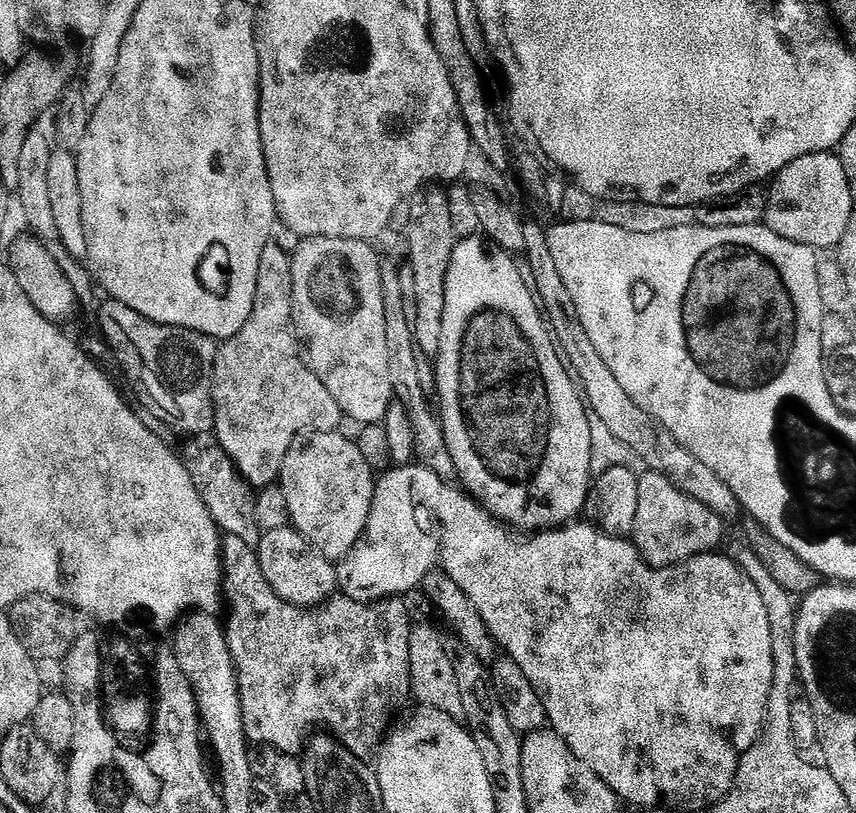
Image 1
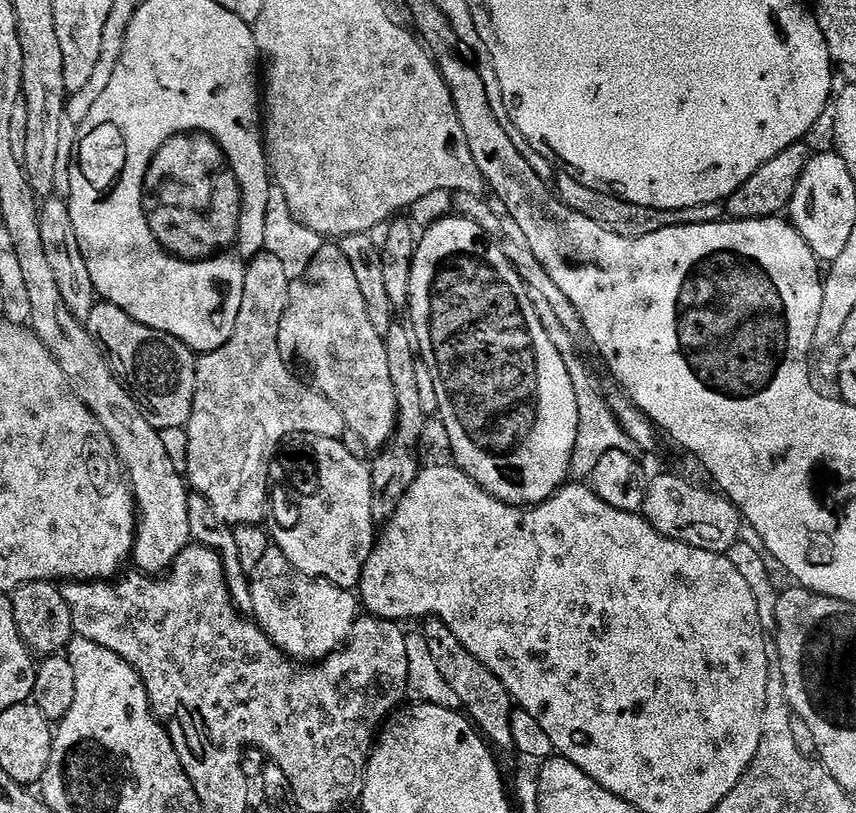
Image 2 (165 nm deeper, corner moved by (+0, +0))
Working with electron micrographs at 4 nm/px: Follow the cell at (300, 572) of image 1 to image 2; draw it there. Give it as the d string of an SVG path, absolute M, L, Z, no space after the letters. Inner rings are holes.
M275 546L266 550L250 579L251 615L287 656L297 662L319 662L344 647L358 619L355 591L339 588L326 580L303 576Z

